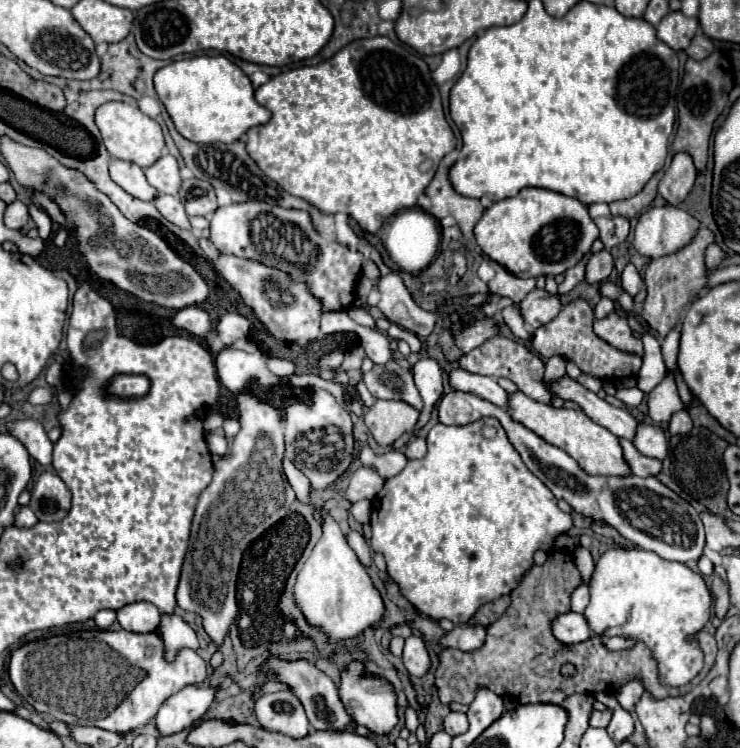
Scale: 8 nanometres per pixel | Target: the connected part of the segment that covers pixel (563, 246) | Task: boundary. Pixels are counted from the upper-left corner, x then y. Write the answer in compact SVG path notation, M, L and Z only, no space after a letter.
M523 188L523 198L513 196L495 202L475 226L475 238L481 250L515 276L563 274L589 254L597 236L599 230L585 204L545 188Z

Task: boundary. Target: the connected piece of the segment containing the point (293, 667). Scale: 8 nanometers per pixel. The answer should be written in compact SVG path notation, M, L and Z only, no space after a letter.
M273 654L261 664L261 670L267 676L271 676L275 682L283 682L291 688L291 692L303 704L307 718L309 718L313 728L317 728L317 730L343 730L345 726L351 724L351 718L347 718L347 712L345 712L345 708L337 696L335 682L325 672L321 672L315 664L311 664L309 660L305 660L305 658L285 660L285 658Z

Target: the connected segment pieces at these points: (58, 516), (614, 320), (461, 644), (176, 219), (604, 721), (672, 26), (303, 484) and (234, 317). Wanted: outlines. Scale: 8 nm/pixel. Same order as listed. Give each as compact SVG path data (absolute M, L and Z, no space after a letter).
M43 472L31 488L31 510L41 522L59 522L71 508L71 492L53 472Z
M613 312L603 320L595 320L593 330L607 344L611 344L623 352L633 352L633 354L643 356L643 344L639 338L633 336L633 330L629 328L627 318Z
M457 624L443 640L443 646L459 648L463 652L471 652L483 646L485 642L485 628L483 626L469 626L469 624Z
M159 194L159 196L153 198L153 204L155 204L155 208L157 208L169 222L173 222L175 226L185 228L185 230L191 228L189 218L187 218L187 214L185 214L183 204L179 202L179 198L169 196L169 194Z
M605 710L605 712L593 712L591 718L589 718L589 724L593 728L605 728L611 720L611 710Z
M669 12L657 26L657 38L661 38L673 50L685 50L691 44L697 30L697 18L689 18L683 12Z
M283 458L283 470L285 470L285 476L287 476L287 480L293 488L296 497L299 500L303 500L303 503L310 503L311 485L305 474L289 458Z
M229 312L221 318L221 326L217 328L217 332L221 334L221 340L227 340L227 342L235 342L235 340L241 340L247 336L249 332L249 320L243 318L241 314L237 312Z

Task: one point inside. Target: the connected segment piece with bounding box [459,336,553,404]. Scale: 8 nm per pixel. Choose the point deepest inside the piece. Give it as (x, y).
(499, 357)

